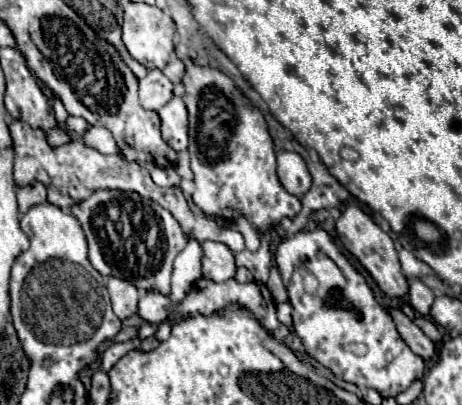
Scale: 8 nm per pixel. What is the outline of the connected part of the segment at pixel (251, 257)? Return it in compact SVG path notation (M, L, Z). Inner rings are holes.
M269 232L265 234L258 233L260 237L260 248L256 252L248 252L242 250L236 254L236 266L244 266L253 274L254 281L258 284L266 284L268 282L268 274L272 268L272 254L270 254L271 235Z

